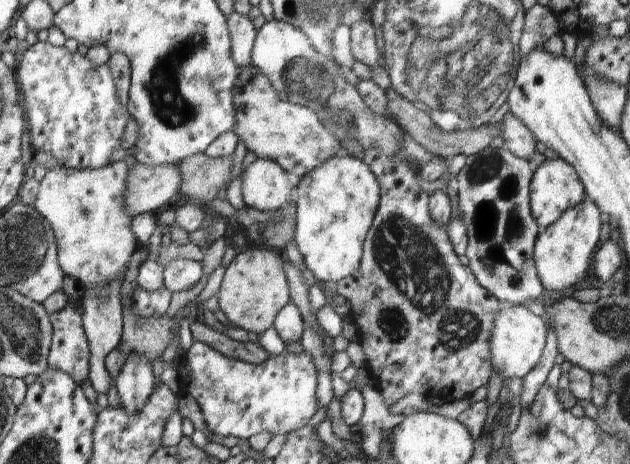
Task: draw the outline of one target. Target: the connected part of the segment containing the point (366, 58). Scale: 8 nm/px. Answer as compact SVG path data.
M357 22L349 26L351 30L351 52L356 60L369 68L382 64L382 50L377 46L374 26L370 22Z

